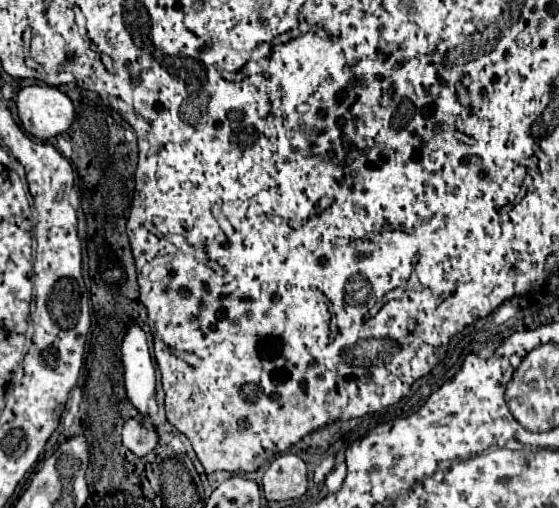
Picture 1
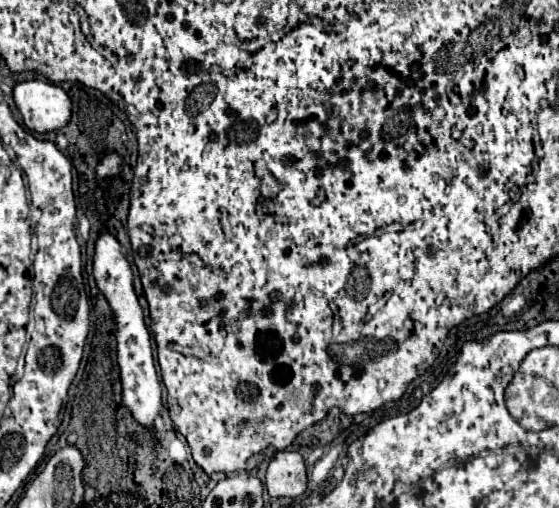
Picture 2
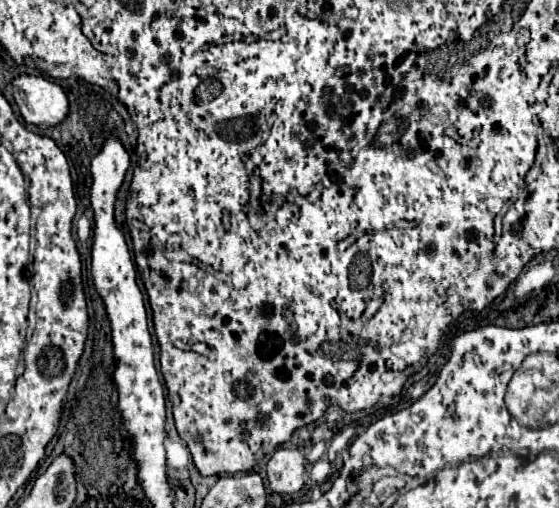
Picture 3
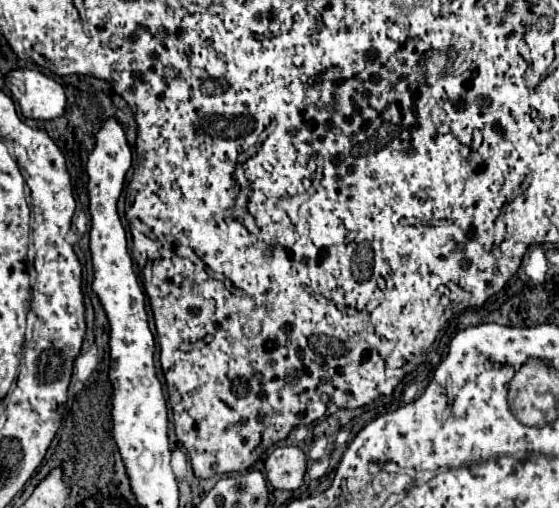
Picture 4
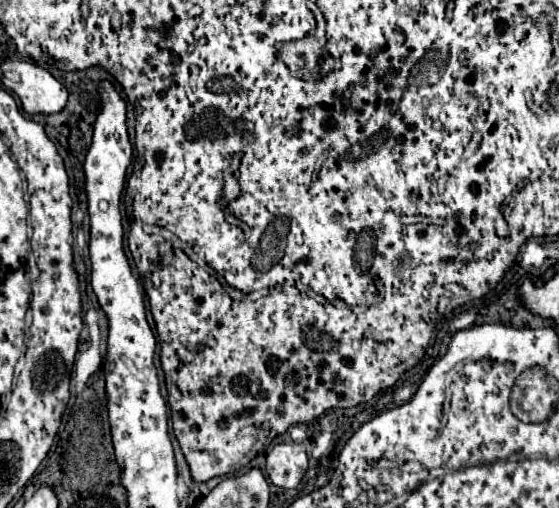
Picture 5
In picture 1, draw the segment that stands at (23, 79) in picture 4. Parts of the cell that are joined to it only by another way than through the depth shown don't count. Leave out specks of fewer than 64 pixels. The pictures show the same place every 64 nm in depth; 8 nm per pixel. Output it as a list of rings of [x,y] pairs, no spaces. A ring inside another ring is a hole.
[[[24,86],[16,94],[16,106],[24,130],[40,140],[62,134],[74,122],[72,100],[56,86]]]

